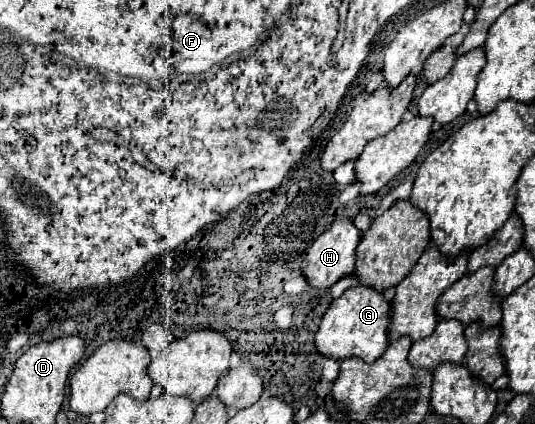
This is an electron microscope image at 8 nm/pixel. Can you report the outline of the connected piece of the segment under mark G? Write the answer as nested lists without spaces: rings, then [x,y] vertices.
[[[355,286],[345,290],[343,296],[335,298],[329,306],[329,310],[323,316],[323,322],[315,334],[315,346],[319,354],[329,358],[349,358],[359,356],[365,362],[375,362],[383,350],[389,346],[389,322],[393,306],[385,298],[383,292],[371,288],[371,286]]]

